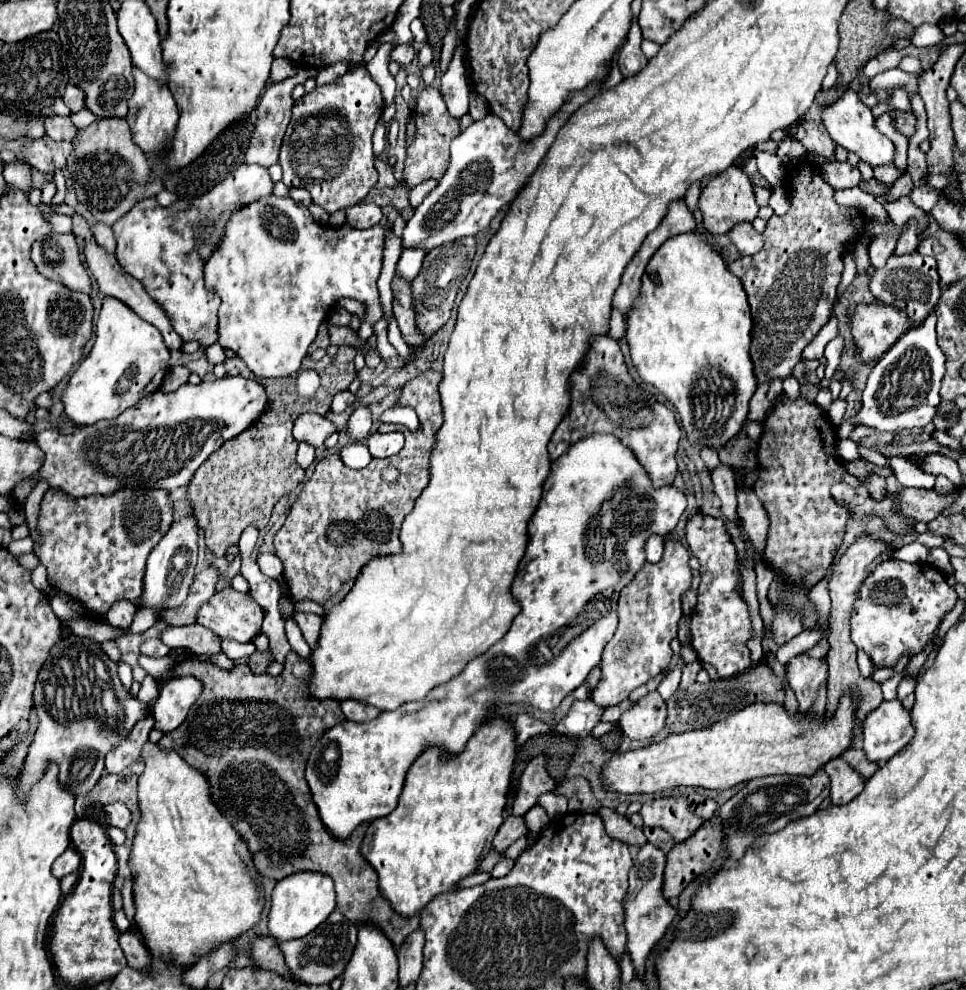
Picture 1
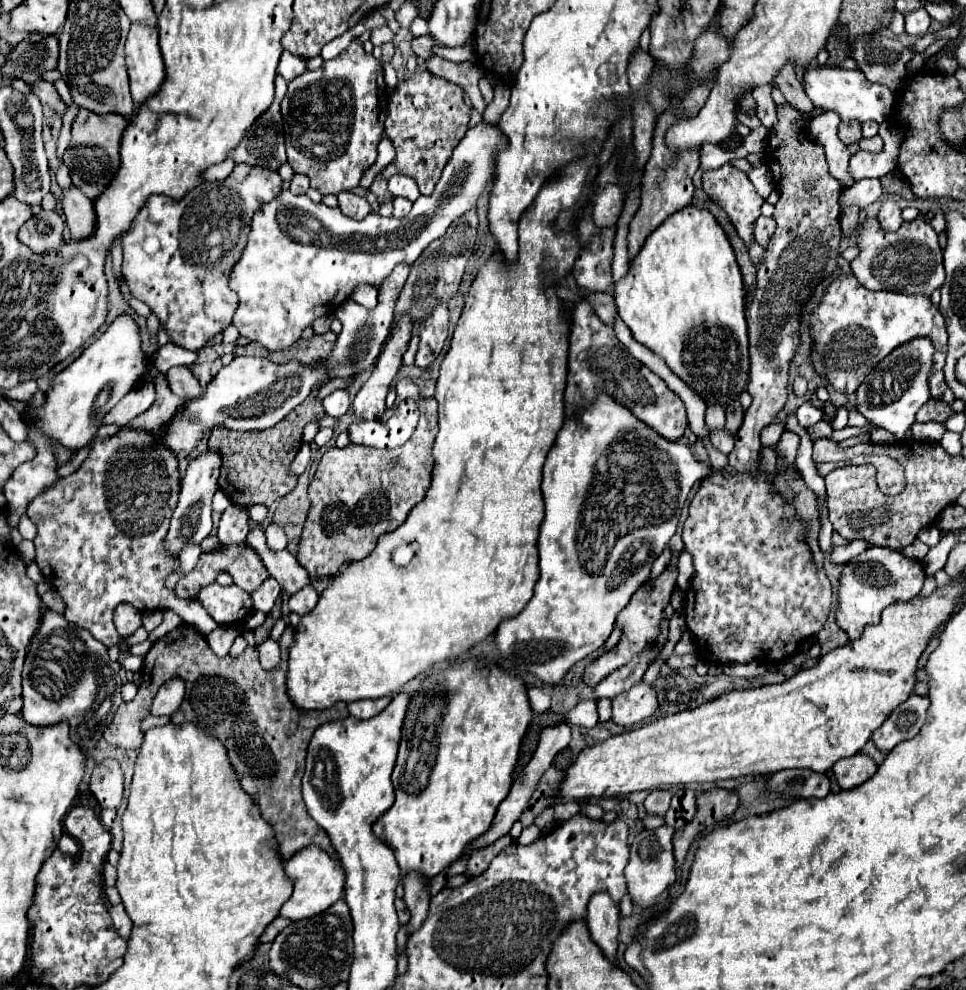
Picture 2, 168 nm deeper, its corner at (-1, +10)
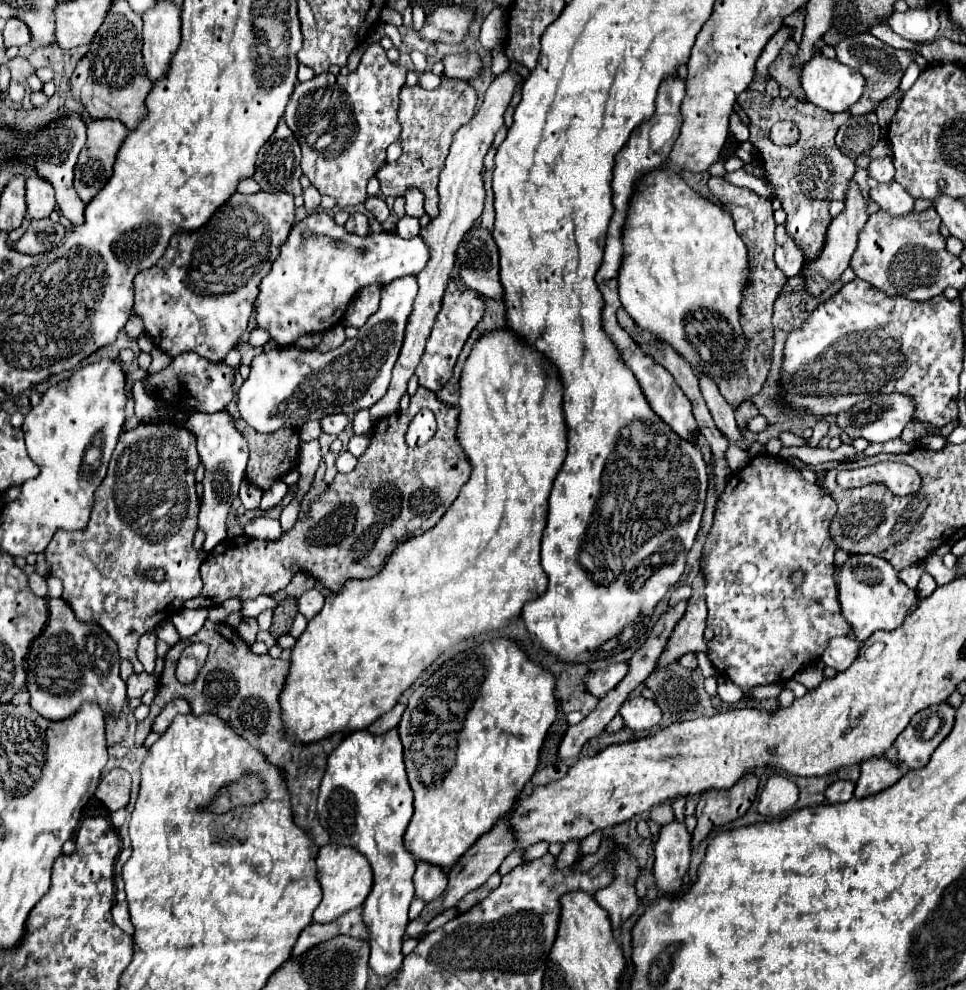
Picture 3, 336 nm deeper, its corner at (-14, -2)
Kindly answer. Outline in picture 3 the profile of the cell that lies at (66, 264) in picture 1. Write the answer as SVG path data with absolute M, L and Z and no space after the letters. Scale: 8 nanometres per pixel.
M49 218L43 220L33 220L27 228L27 232L11 246L17 252L23 254L41 254L45 250L51 250L51 246L59 244L61 238L65 236L65 226L63 224L55 224Z

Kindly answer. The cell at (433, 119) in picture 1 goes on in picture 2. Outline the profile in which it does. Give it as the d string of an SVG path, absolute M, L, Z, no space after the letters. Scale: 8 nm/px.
M428 70L414 72L408 80L396 86L396 92L390 98L388 118L384 124L388 138L396 148L396 158L388 168L384 168L382 174L386 178L406 174L418 182L422 194L432 194L440 172L452 154L452 148L468 130L468 120L470 104L466 102L462 88L434 76Z

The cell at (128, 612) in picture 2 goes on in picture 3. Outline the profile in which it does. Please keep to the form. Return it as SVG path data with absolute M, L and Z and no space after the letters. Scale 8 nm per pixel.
M147 632L147 634L143 634L141 640L139 640L137 658L139 658L139 662L143 664L143 668L145 668L147 674L153 674L153 668L155 668L155 658L157 658L157 654L155 654L155 644L157 644L155 632Z

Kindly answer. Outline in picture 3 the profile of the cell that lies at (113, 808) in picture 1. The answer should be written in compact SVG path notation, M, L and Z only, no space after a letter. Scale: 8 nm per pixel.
M115 768L101 778L101 782L95 790L95 796L113 812L113 810L127 806L129 790L131 790L129 772L125 772L123 768Z

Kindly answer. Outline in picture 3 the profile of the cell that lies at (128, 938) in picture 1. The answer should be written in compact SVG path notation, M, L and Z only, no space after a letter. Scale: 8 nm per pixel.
M117 902L113 906L113 922L125 930L127 934L133 934L133 926L131 926L131 920L129 920L129 910L127 910L127 902Z

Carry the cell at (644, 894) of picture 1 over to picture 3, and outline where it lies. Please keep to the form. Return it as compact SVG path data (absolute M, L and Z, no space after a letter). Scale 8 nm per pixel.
M673 820L661 826L655 842L655 866L653 874L657 886L665 892L675 892L689 868L691 858L691 834L685 822Z

